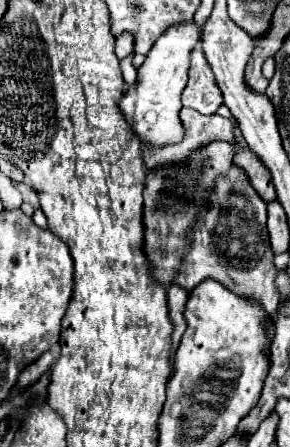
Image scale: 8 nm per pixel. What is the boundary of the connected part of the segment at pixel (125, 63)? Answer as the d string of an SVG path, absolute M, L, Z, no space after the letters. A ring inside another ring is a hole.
M132 56L128 60L122 60L120 62L120 68L122 68L122 74L124 74L124 82L130 86L136 82L136 68L132 66Z

